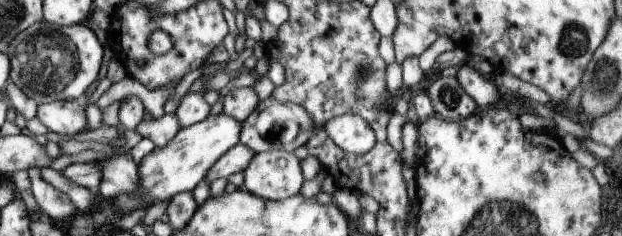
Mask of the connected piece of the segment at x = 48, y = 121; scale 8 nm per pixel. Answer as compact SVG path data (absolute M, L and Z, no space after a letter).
M76 99L72 101L52 100L49 103L39 104L37 117L48 131L69 137L86 130L88 126L85 106L79 104Z

